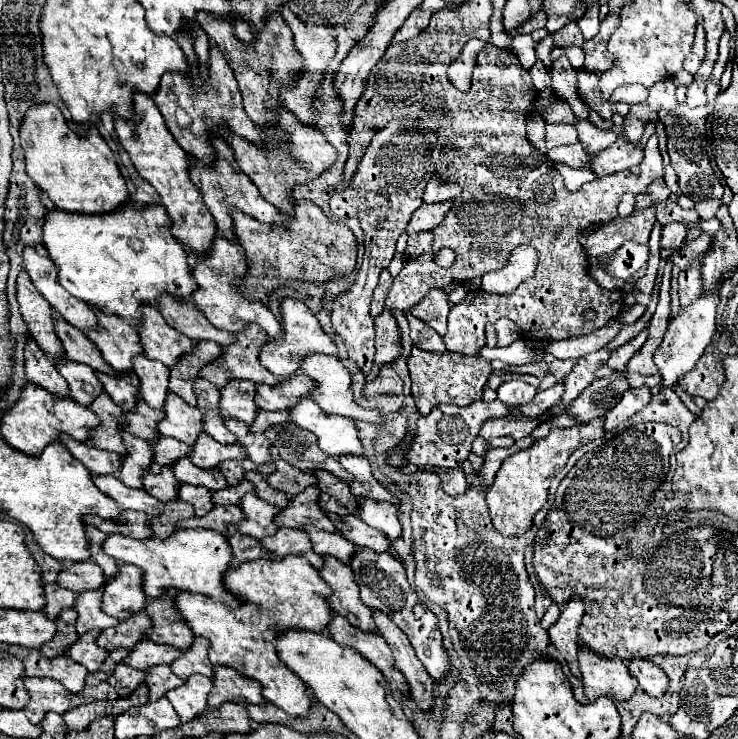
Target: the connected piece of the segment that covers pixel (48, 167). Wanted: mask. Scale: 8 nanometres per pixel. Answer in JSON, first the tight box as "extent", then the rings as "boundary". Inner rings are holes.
{"extent":[20,104,128,214],"boundary":[[[40,104],[40,106],[34,106],[22,120],[20,140],[22,140],[24,154],[26,154],[26,174],[32,178],[32,182],[40,190],[48,194],[48,198],[56,204],[56,208],[64,212],[72,212],[72,214],[108,214],[108,212],[122,208],[128,202],[126,180],[114,162],[112,150],[102,140],[96,128],[88,130],[84,138],[76,136],[70,130],[62,112],[54,104]]]}

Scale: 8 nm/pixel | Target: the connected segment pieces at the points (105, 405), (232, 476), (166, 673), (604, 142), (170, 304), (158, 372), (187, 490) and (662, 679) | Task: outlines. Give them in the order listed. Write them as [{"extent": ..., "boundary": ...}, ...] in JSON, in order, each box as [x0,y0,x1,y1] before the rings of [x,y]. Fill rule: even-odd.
[{"extent":[90,394,124,456],"boundary":[[[100,394],[92,402],[90,410],[100,418],[100,426],[92,432],[90,442],[100,450],[118,452],[124,456],[124,442],[120,440],[120,424],[124,422],[124,410],[116,406],[108,394]]]},{"extent":[220,460,272,484],"boundary":[[[228,460],[224,464],[220,464],[220,472],[226,476],[228,484],[240,484],[244,480],[246,472],[260,472],[260,474],[268,474],[272,468],[268,466],[258,466],[252,460]]]},{"extent":[146,664,184,702],"boundary":[[[160,664],[160,666],[148,670],[146,686],[150,688],[150,700],[152,700],[152,702],[160,700],[168,690],[178,688],[178,686],[182,686],[182,684],[184,684],[184,680],[178,678],[178,676],[170,670],[170,666],[166,666],[166,664]]]},{"extent":[566,116,620,154],"boundary":[[[568,116],[566,120],[568,124],[574,124],[576,130],[578,130],[578,136],[580,136],[580,144],[588,150],[588,154],[598,154],[602,152],[604,148],[608,148],[610,144],[616,142],[616,136],[620,136],[618,132],[614,130],[600,130],[596,126],[592,126],[588,120],[578,120],[576,116]]]},{"extent":[158,294,236,346],"boundary":[[[170,294],[162,296],[158,310],[162,314],[162,318],[178,332],[182,332],[184,336],[188,336],[190,340],[212,340],[218,342],[222,346],[230,346],[236,342],[232,332],[222,332],[218,328],[214,328],[212,324],[208,324],[208,320],[204,318],[204,314],[192,304],[192,302],[184,302],[184,300],[172,300]]]},{"extent":[134,356,170,410],"boundary":[[[136,356],[134,360],[134,372],[140,378],[142,386],[140,386],[140,394],[144,398],[146,404],[150,404],[156,410],[164,408],[164,396],[168,396],[170,388],[168,388],[168,376],[170,376],[170,368],[142,356]]]},{"extent":[178,484,214,516],"boundary":[[[182,484],[178,498],[184,498],[186,502],[190,502],[196,510],[196,516],[204,516],[206,512],[210,512],[214,508],[212,504],[212,492],[200,486],[192,486],[192,484]]]},{"extent":[628,660,668,696],"boundary":[[[632,660],[628,664],[630,674],[640,682],[640,688],[650,696],[664,696],[668,690],[668,676],[662,668],[650,660]]]}]

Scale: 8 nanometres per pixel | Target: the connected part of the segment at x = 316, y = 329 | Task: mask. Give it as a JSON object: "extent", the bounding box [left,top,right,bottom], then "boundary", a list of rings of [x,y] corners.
{"extent":[260,298,340,378],"boundary":[[[288,298],[282,302],[282,328],[284,328],[284,340],[270,340],[262,352],[260,352],[260,362],[264,368],[268,368],[272,374],[284,378],[284,376],[292,376],[292,372],[300,370],[300,364],[304,360],[306,354],[314,354],[314,352],[322,352],[322,354],[330,354],[330,356],[340,356],[338,348],[334,346],[332,338],[322,330],[320,322],[316,320],[316,316],[306,308],[304,302]]]}

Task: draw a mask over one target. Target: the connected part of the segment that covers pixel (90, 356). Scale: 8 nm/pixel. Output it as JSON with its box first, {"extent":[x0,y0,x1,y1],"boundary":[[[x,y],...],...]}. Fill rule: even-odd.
{"extent":[56,318,118,376],"boundary":[[[60,318],[56,320],[56,332],[58,332],[58,338],[64,344],[64,350],[66,350],[68,360],[80,362],[80,364],[88,364],[96,372],[104,372],[104,374],[118,376],[116,370],[106,364],[106,360],[100,356],[100,350],[92,344],[92,340],[88,340],[86,334],[82,334],[76,328],[72,328],[70,324],[66,324]]]}

